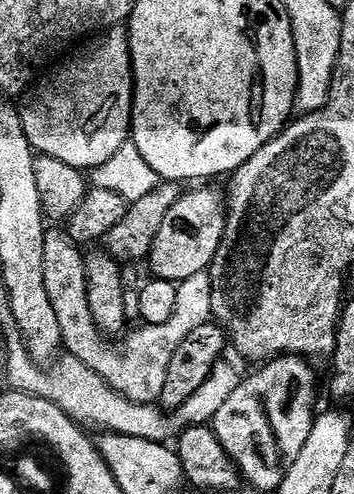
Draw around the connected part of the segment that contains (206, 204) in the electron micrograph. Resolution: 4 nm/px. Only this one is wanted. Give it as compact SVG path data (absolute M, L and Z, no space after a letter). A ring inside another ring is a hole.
M196 186L193 192L180 195L178 202L170 206L166 218L162 218L162 226L155 228L146 257L147 263L152 263L151 275L155 279L179 282L211 269L226 230L228 210L221 189L219 192L216 188L204 187L208 186Z

